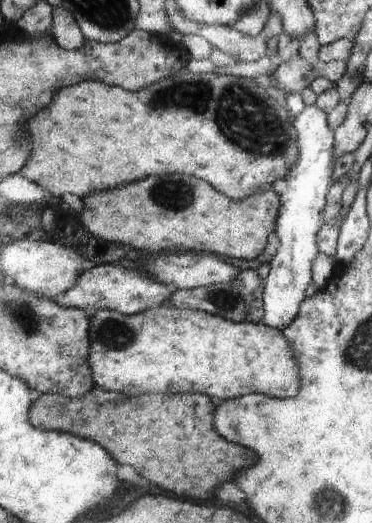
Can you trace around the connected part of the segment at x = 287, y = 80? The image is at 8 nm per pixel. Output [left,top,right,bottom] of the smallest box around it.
[272,54,346,93]

